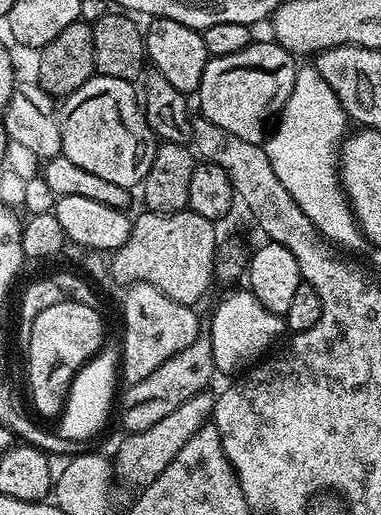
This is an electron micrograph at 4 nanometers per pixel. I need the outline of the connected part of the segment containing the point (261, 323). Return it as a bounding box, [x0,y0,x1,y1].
[208,290,285,372]

